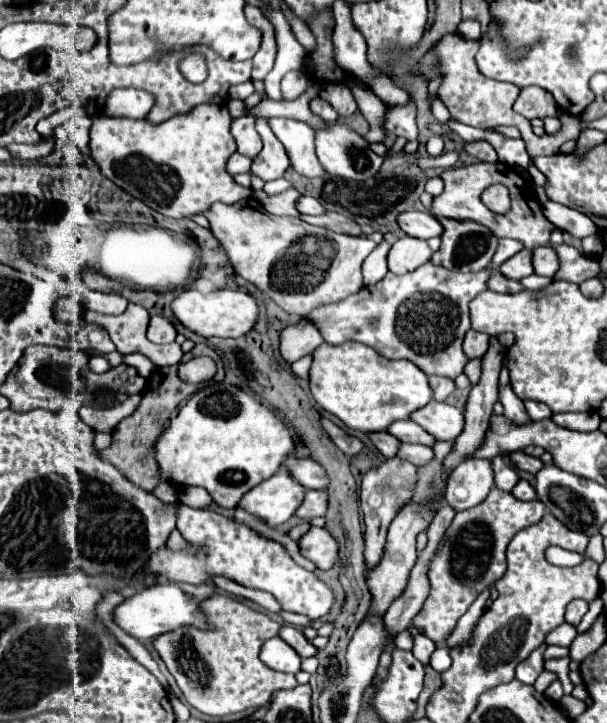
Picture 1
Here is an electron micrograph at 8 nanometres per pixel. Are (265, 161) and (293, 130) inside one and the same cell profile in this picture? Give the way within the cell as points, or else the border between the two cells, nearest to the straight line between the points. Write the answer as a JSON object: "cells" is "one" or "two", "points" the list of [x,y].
{"cells":"two","points":[[268,120],[271,131],[282,143],[289,156],[290,169]]}

